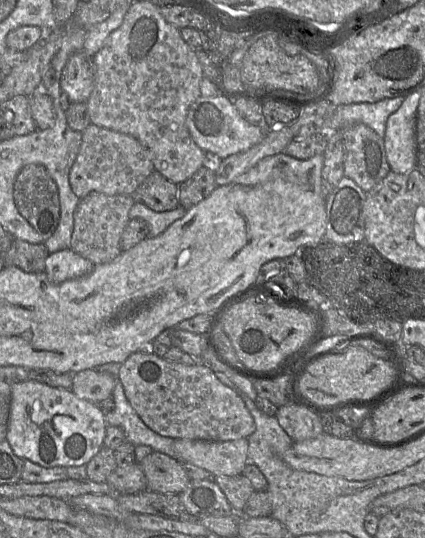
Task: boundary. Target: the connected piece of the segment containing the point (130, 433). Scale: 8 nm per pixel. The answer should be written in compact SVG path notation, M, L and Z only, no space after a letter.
M117 377L112 398L114 408L110 412L105 412L105 419L108 426L116 426L123 430L125 442L134 446L146 445L153 451L178 459L175 451L175 439L156 433L143 422L128 401L122 383Z

